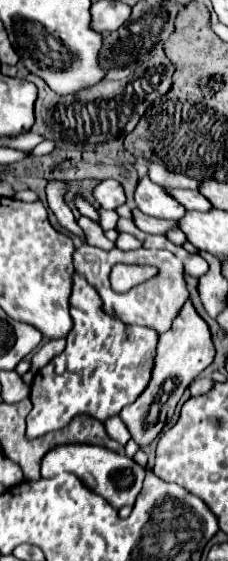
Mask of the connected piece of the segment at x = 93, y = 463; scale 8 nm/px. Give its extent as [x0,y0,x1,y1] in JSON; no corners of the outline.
[42,445,144,509]

